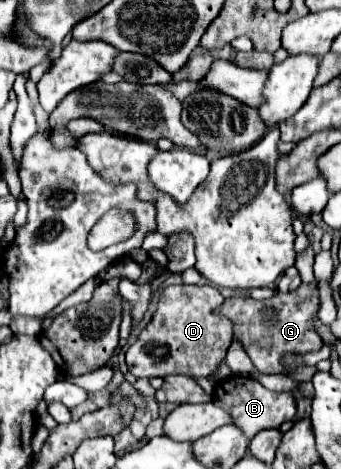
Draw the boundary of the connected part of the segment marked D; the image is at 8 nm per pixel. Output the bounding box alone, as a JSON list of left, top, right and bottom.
[126,285,234,377]

